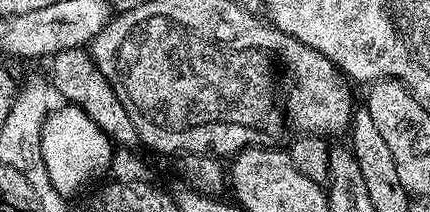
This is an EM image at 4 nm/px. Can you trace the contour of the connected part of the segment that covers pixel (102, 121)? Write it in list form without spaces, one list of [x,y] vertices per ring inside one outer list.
[[[86,48],[65,49],[60,53],[54,54],[50,58],[51,73],[49,72],[49,85],[63,96],[62,100],[69,105],[76,105],[101,131],[105,131],[112,142],[119,147],[135,147],[140,144],[137,131],[133,127],[133,119],[129,119],[129,111],[121,107],[121,99],[109,87],[109,83],[97,66],[95,60],[91,58],[90,52]]]

